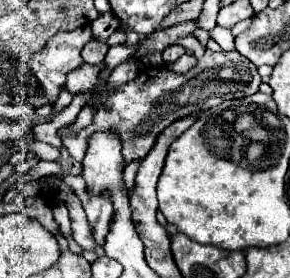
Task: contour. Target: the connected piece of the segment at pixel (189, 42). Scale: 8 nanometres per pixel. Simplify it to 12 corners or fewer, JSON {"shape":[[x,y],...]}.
{"shape":[[182,37],[178,45],[190,49],[196,57],[206,51],[194,37]]}

